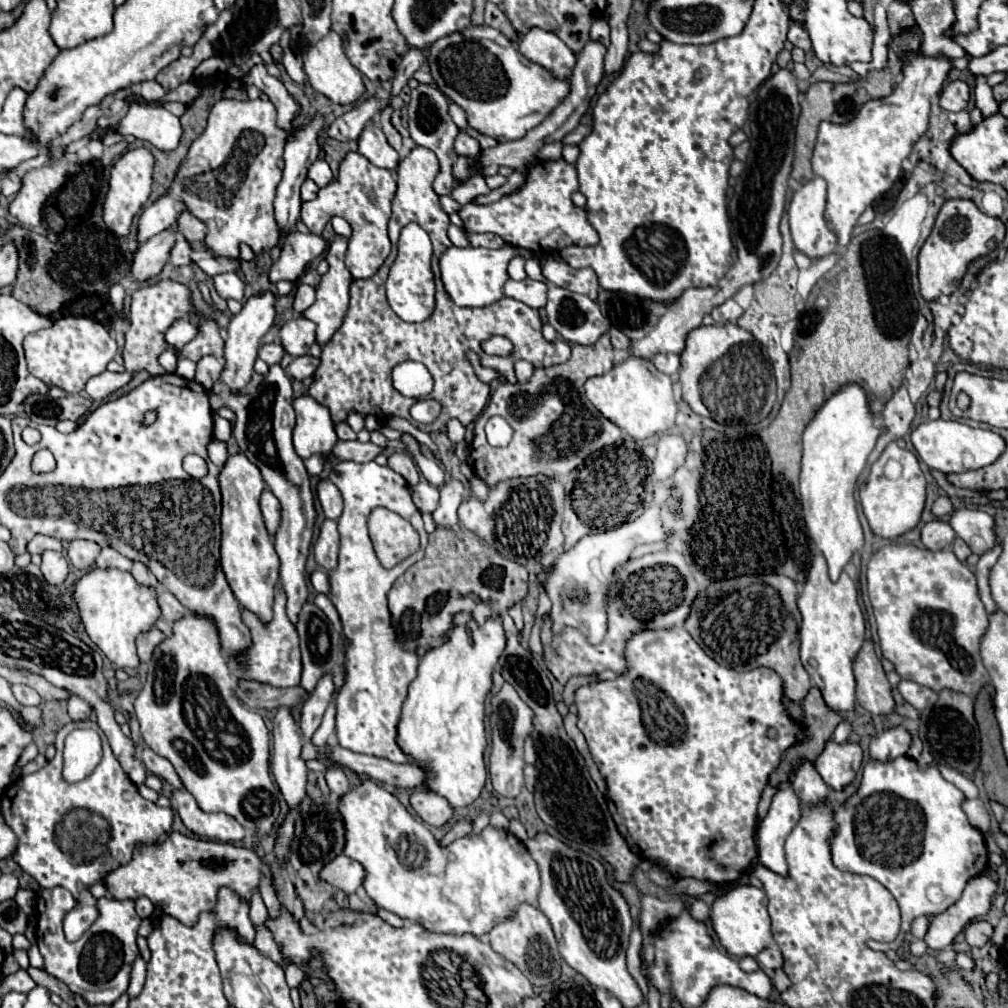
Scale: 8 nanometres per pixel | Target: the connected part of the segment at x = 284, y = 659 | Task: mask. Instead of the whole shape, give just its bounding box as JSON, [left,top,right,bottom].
[234,585,302,687]

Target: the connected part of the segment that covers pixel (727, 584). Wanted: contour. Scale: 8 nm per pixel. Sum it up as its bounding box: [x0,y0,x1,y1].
[684,573,812,703]

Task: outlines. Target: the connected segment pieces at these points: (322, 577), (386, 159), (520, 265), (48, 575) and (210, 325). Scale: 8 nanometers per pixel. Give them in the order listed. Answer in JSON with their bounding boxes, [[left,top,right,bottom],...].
[[310,569,330,595],[358,121,400,169],[508,255,526,279],[40,551,68,585],[184,319,224,361]]

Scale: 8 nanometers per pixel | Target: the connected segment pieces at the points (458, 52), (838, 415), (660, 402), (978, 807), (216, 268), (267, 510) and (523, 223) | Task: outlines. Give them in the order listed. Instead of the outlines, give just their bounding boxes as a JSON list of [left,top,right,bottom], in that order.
[[426,25,570,143],[800,383,886,581],[584,355,678,439],[962,799,990,833],[194,253,236,277],[260,489,280,539],[460,159,600,255]]

